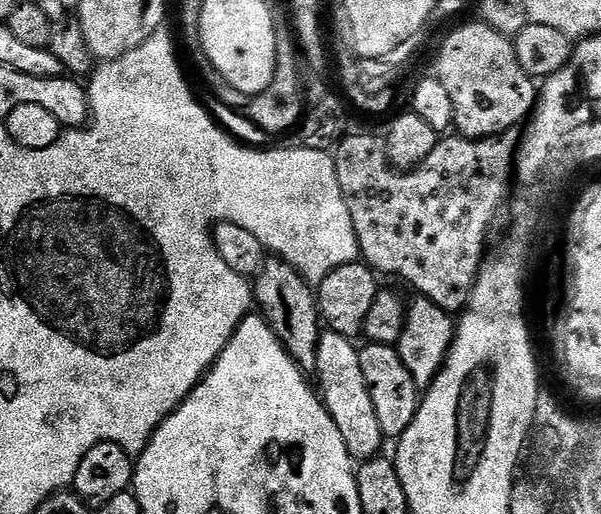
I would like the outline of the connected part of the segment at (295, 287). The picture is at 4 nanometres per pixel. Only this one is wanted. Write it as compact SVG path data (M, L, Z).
M283 261L265 262L254 279L254 303L289 355L301 365L315 364L322 320L318 314L317 296L303 277Z

